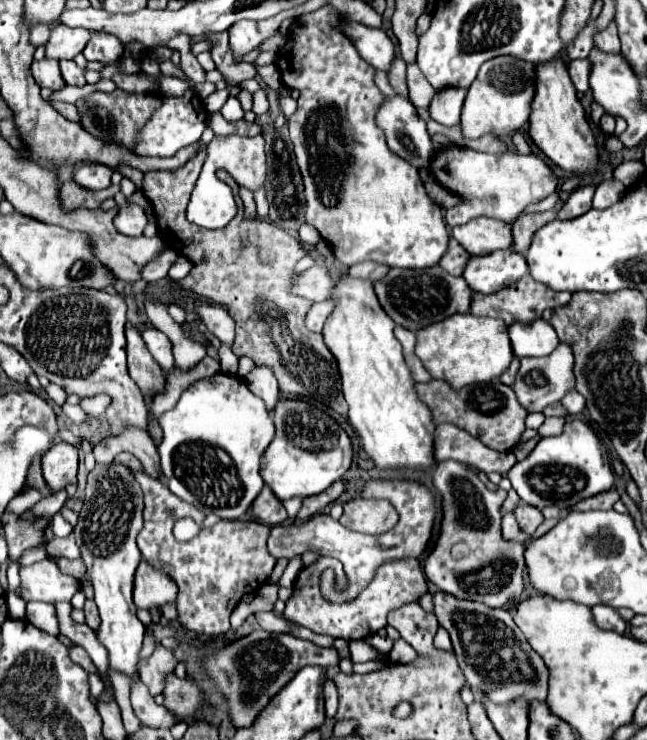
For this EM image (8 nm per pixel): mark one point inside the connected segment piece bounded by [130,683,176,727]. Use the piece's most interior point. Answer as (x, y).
(150, 714)

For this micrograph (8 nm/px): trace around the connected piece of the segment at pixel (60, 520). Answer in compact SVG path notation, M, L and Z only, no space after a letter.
M56 513L54 517L52 517L52 531L54 531L54 537L68 537L70 535L70 531L72 531L72 525L60 515L60 513Z

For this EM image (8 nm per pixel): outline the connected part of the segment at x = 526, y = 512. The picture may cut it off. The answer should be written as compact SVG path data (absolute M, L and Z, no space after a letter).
M518 505L516 507L516 519L518 519L520 529L528 535L532 535L536 531L536 527L544 521L542 513L536 507L530 507L530 505Z

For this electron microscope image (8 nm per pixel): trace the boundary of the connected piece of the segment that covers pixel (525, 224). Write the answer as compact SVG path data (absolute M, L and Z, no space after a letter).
M562 201L558 203L558 207L554 207L554 211L546 211L546 213L528 213L528 215L520 215L514 225L512 225L512 237L514 237L514 243L512 243L512 251L516 253L524 253L530 243L532 243L532 235L546 223L554 221L556 219L556 213L558 209L562 207Z

